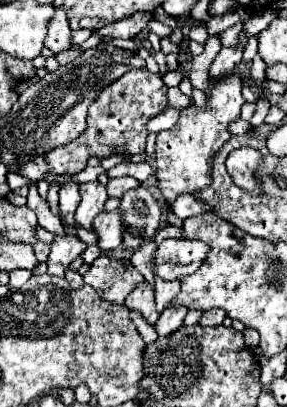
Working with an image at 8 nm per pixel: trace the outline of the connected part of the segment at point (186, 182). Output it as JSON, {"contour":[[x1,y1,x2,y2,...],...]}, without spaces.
{"contour":[[237,73,227,75,211,85,209,95,209,107,197,109,187,107,181,109,179,121,169,131,157,133,157,153,155,153,155,165,157,165,157,187,165,199,165,205,169,207,177,195,183,193,195,193,199,189,207,189,211,185,211,167,215,153,229,141,229,123,239,119,241,107,245,103,241,95,241,77]]}

